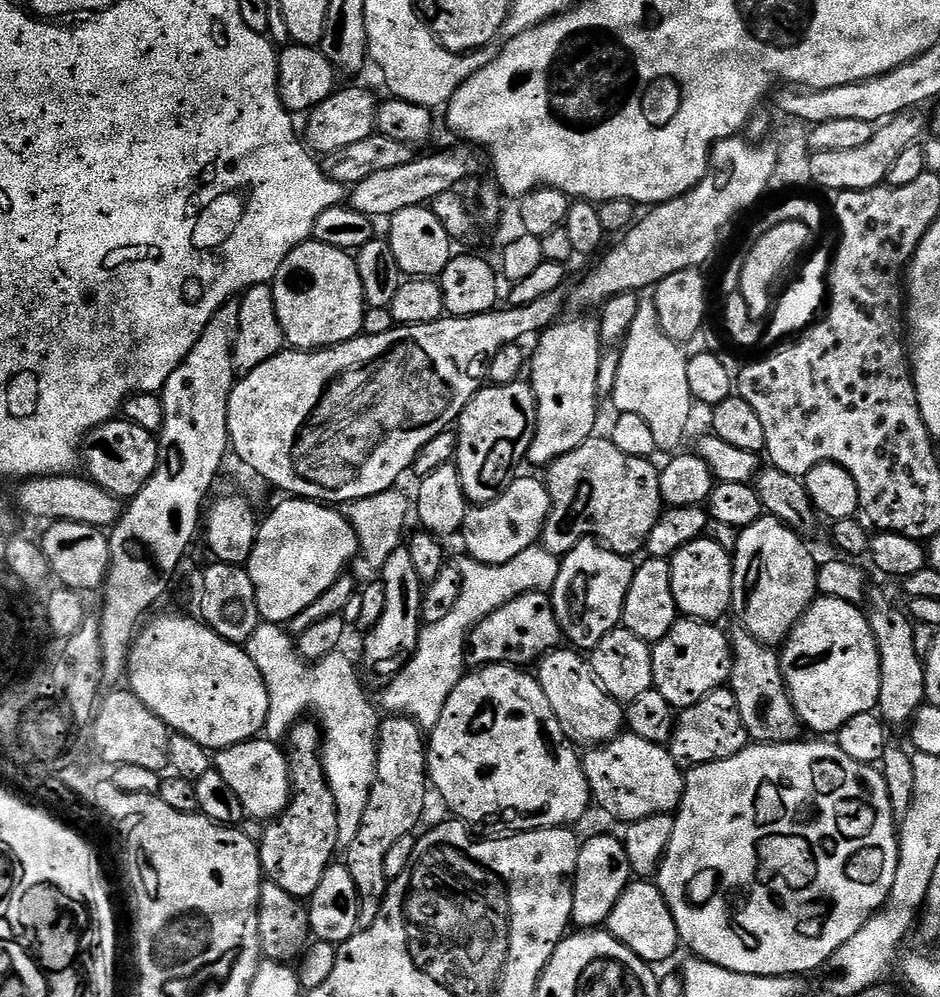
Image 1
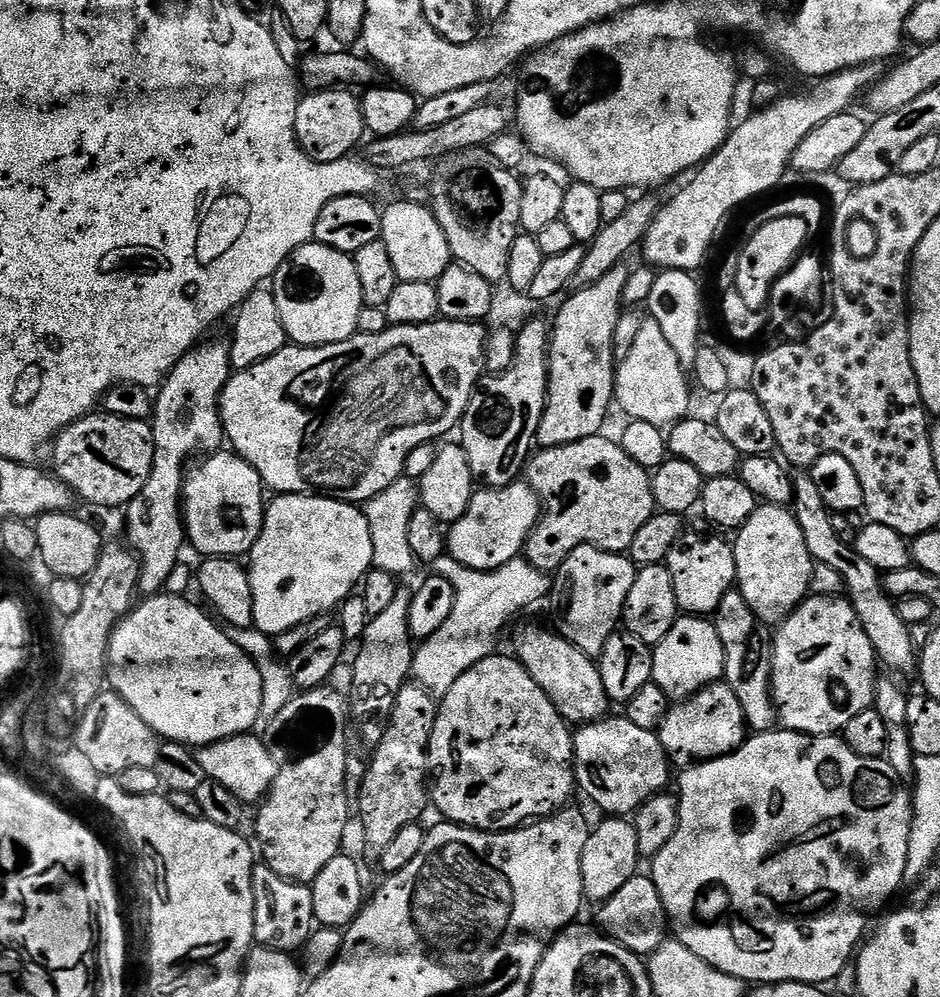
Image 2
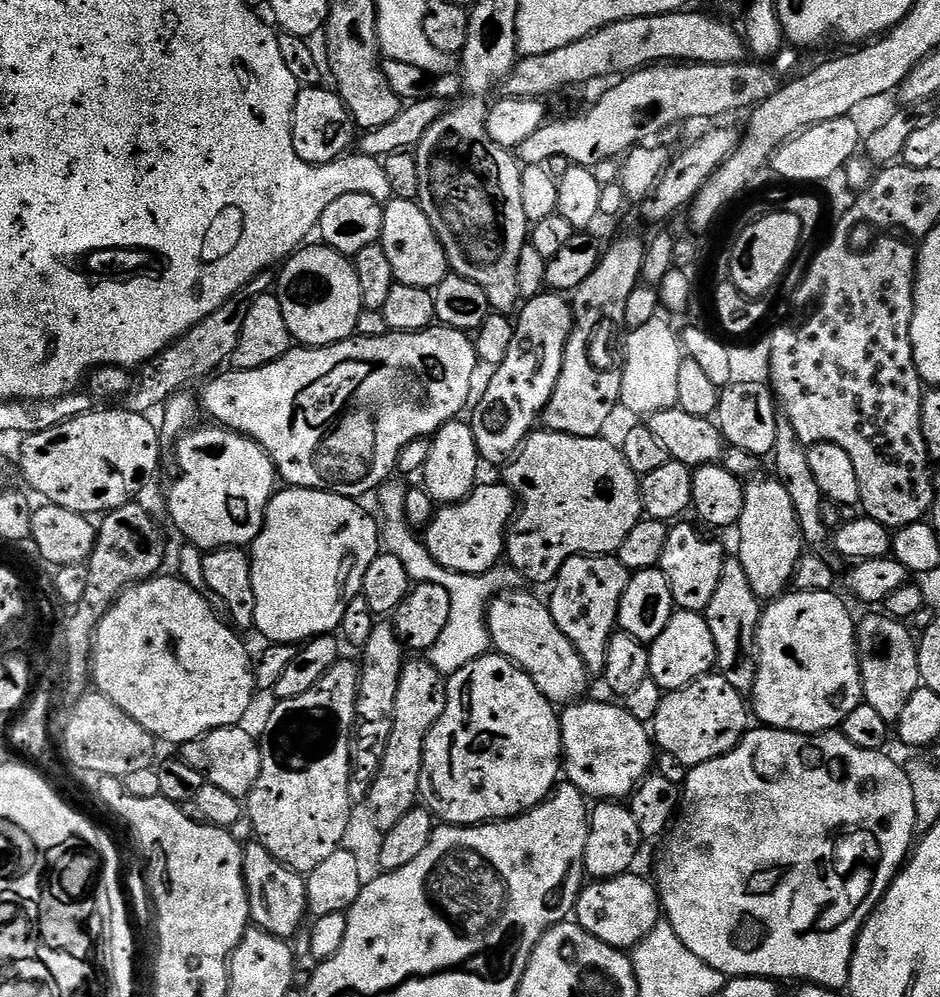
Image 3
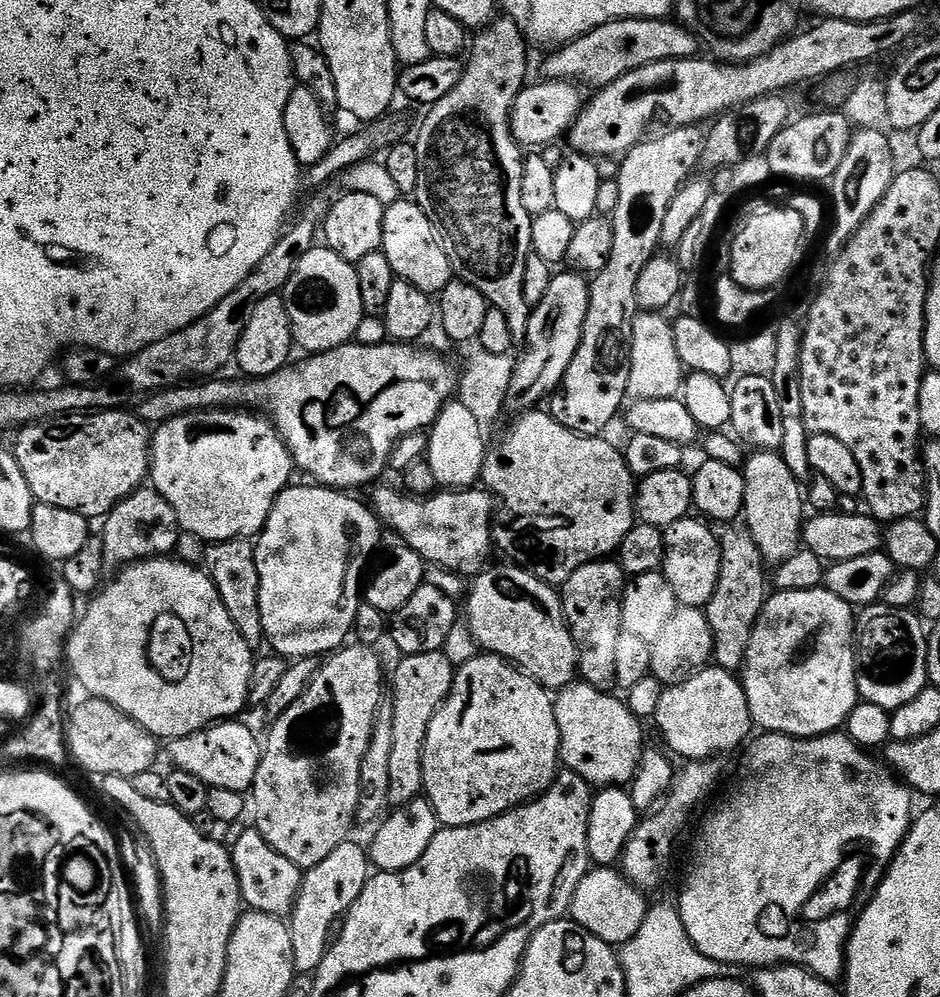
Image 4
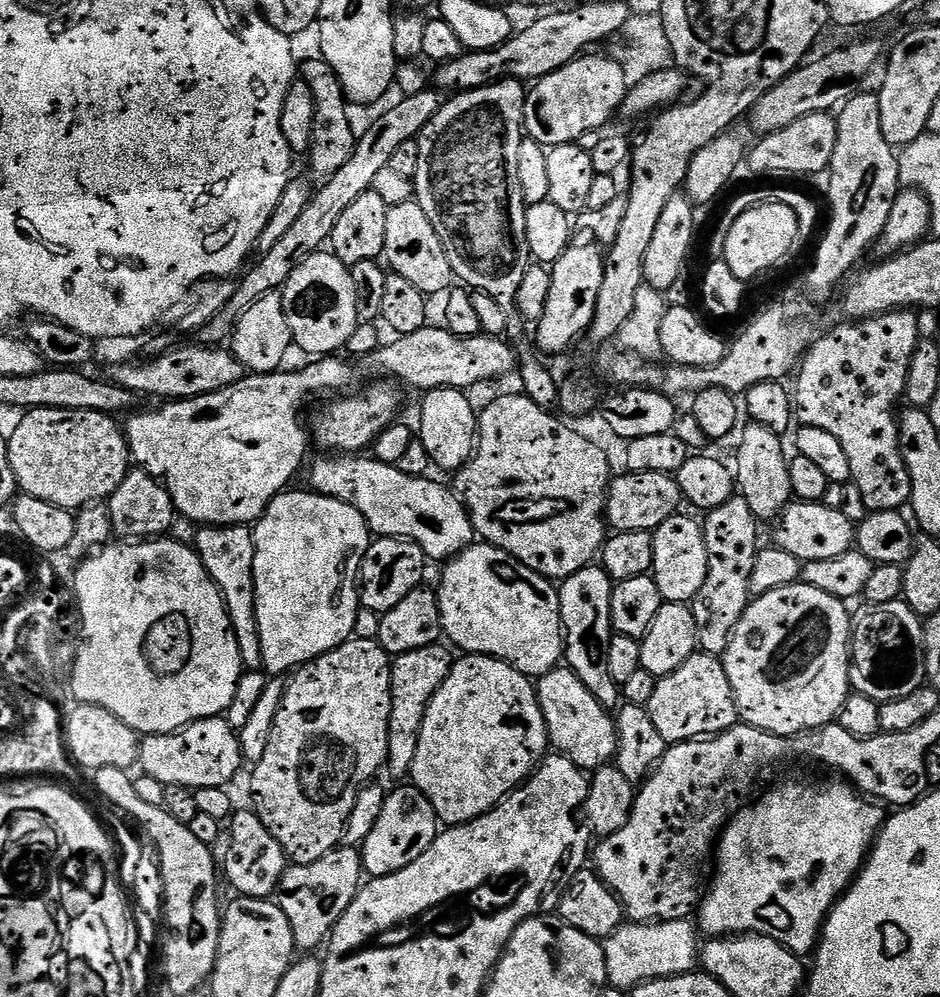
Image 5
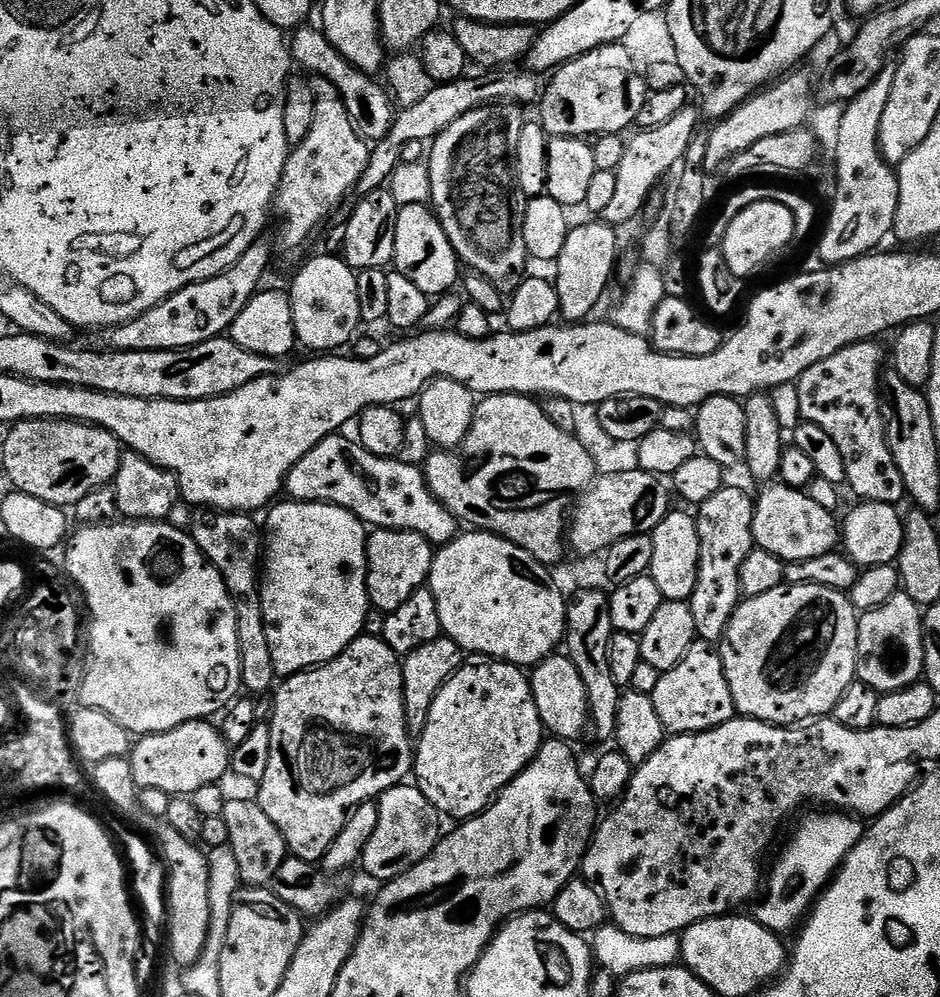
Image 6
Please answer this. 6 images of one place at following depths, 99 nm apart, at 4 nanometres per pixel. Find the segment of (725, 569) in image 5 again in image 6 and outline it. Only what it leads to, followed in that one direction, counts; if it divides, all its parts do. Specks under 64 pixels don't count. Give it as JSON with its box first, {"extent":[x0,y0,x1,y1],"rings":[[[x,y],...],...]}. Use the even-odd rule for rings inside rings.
{"extent":[686,486,756,645],"rings":[[[725,486],[699,505],[695,513],[700,543],[698,574],[694,582],[694,594],[686,601],[690,614],[694,614],[694,630],[705,644],[719,645],[724,639],[730,618],[736,607],[742,603],[740,595],[740,575],[742,564],[753,550],[752,523],[756,505],[753,497],[747,496],[740,488]]]}

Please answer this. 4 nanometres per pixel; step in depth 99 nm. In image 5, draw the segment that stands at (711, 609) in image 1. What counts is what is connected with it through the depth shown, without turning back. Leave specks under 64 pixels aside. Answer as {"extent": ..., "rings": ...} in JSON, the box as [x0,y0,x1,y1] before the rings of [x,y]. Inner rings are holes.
{"extent":[650,514,708,605],"rings":[[[677,514],[666,518],[666,522],[662,522],[662,526],[658,526],[652,533],[654,562],[650,575],[658,586],[661,601],[691,605],[698,590],[702,590],[702,582],[706,582],[708,555],[703,523],[692,516],[684,515]]]}

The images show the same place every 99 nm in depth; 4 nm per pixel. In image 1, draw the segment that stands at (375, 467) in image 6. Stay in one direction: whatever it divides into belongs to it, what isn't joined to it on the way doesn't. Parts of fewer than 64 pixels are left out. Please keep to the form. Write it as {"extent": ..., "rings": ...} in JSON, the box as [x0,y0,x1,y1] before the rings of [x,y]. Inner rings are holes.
{"extent":[462,475,551,565],"rings":[[[517,475],[512,485],[497,500],[473,507],[469,511],[462,529],[463,551],[483,564],[502,565],[510,562],[510,558],[522,554],[522,550],[543,537],[544,523],[550,514],[551,505],[548,485],[543,479]]]}

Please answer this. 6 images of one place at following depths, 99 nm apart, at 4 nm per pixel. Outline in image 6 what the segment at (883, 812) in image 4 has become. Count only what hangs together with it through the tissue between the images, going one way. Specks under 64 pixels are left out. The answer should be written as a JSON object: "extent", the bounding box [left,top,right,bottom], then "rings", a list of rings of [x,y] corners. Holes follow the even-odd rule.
{"extent":[754,810,862,934],"rings":[[[820,810],[817,813],[817,816],[806,817],[797,826],[796,837],[785,846],[784,853],[781,854],[780,861],[772,872],[772,877],[769,880],[767,877],[768,893],[765,894],[764,901],[757,906],[756,912],[754,911],[754,919],[762,926],[769,928],[771,932],[785,934],[784,932],[790,931],[792,927],[795,929],[807,917],[816,897],[828,887],[828,882],[836,875],[837,868],[843,864],[853,846],[860,841],[862,827],[860,828],[859,819],[840,810]]]}

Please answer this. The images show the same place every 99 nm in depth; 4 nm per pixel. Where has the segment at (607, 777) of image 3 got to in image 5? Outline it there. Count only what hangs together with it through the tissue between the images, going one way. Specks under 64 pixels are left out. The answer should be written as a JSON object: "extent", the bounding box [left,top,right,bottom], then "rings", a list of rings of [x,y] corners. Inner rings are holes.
{"extent":[536,666,616,768],"rings":[[[561,666],[539,677],[536,697],[548,727],[549,745],[559,755],[570,758],[580,768],[603,768],[616,754],[616,721],[613,713],[604,708],[590,690],[567,666]]]}

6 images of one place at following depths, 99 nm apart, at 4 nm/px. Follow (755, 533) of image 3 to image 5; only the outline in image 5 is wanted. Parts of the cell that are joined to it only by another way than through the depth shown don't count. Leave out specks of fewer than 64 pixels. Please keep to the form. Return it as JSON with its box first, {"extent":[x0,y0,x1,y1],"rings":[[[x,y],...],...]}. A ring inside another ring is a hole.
{"extent":[734,423,794,521],"rings":[[[749,423],[747,427],[744,433],[739,433],[741,444],[736,452],[736,464],[734,463],[734,479],[738,494],[748,503],[757,521],[775,521],[794,500],[788,469],[789,457],[784,456],[781,433],[761,424]]]}

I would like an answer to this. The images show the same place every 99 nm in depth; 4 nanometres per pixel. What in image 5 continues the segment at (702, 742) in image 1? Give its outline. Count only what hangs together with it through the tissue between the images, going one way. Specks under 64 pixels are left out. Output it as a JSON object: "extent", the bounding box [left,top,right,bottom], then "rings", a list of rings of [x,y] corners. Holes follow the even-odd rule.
{"extent":[647,650,738,746],"rings":[[[698,650],[674,674],[659,677],[654,686],[654,694],[647,706],[650,719],[658,734],[669,746],[685,744],[687,740],[703,740],[735,728],[738,723],[736,699],[726,678],[724,661],[719,656]]]}

